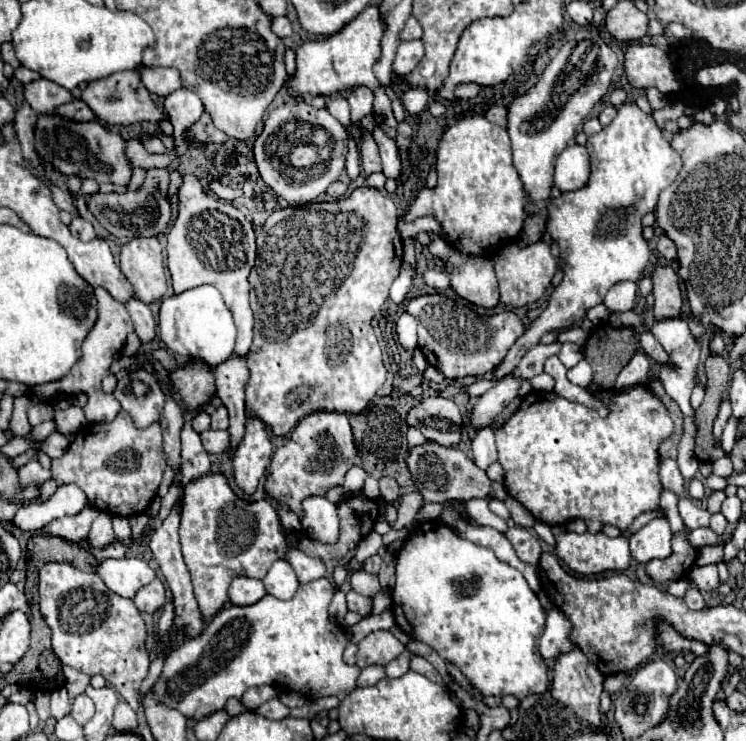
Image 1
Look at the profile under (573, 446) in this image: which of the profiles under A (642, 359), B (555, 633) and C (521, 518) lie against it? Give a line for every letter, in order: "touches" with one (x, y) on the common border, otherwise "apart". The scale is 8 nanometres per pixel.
A: touches (629, 386)
B: apart
C: touches (522, 505)

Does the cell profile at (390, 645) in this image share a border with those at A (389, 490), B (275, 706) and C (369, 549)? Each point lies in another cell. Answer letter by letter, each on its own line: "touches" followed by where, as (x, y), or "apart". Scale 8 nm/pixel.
A: apart
B: apart
C: apart

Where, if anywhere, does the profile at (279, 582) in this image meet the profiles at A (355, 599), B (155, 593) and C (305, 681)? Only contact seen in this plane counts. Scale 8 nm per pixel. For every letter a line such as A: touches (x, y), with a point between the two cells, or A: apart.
A: apart
B: apart
C: touches (284, 599)

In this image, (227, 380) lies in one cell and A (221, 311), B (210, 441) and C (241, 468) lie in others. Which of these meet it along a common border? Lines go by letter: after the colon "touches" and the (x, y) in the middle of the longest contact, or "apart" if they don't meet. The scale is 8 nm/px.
A: touches (222, 362)
B: touches (229, 440)
C: touches (241, 441)

